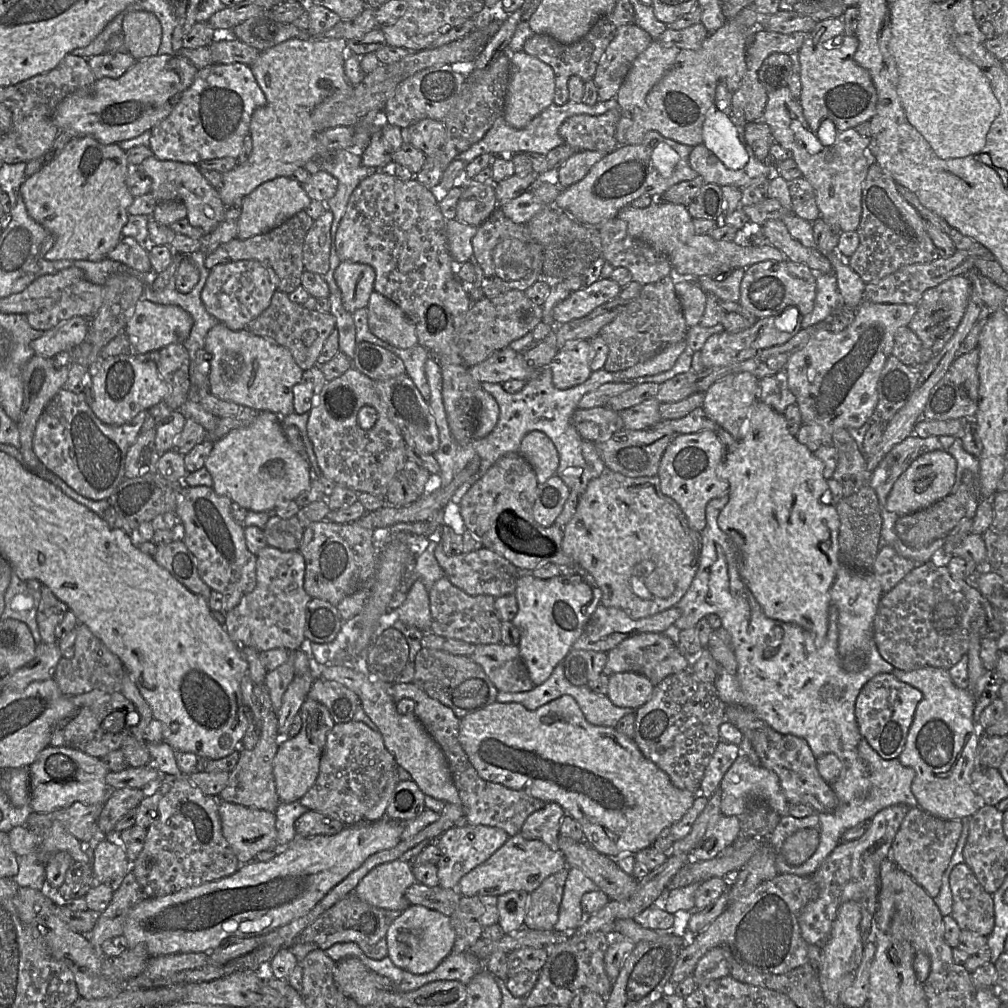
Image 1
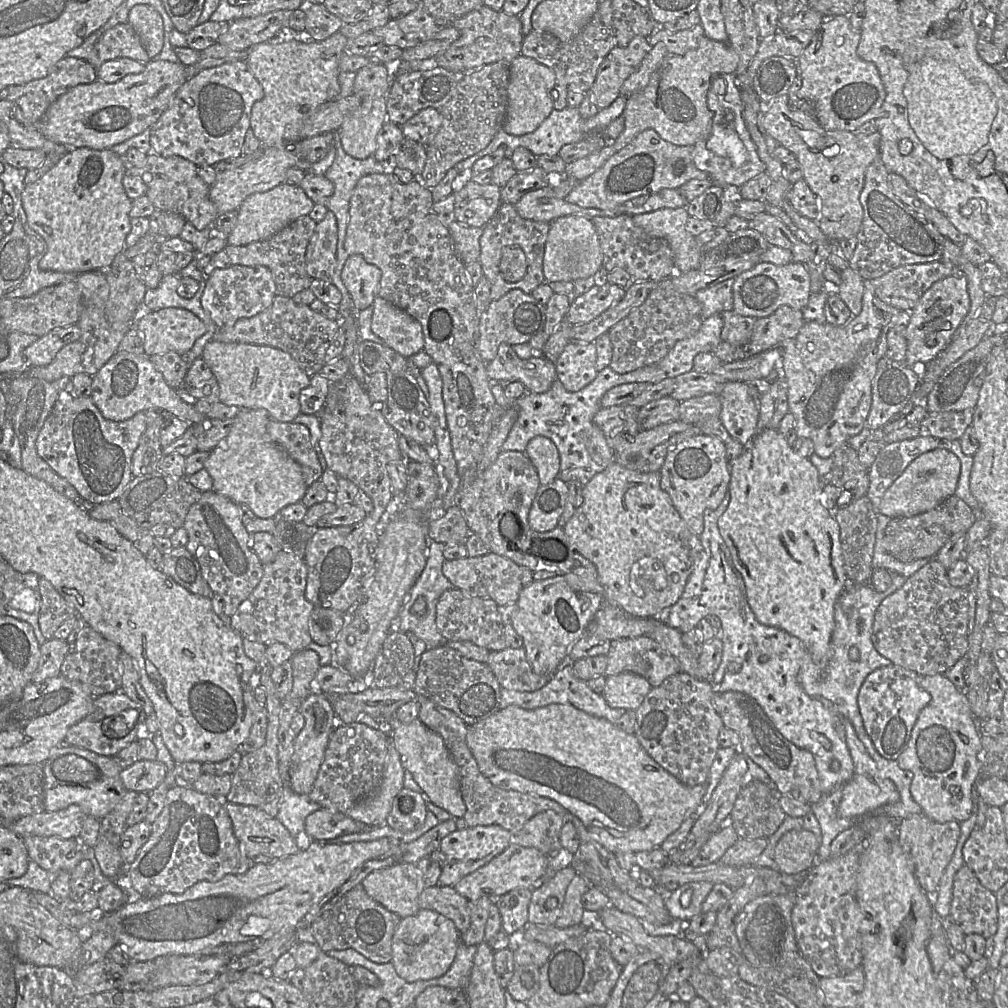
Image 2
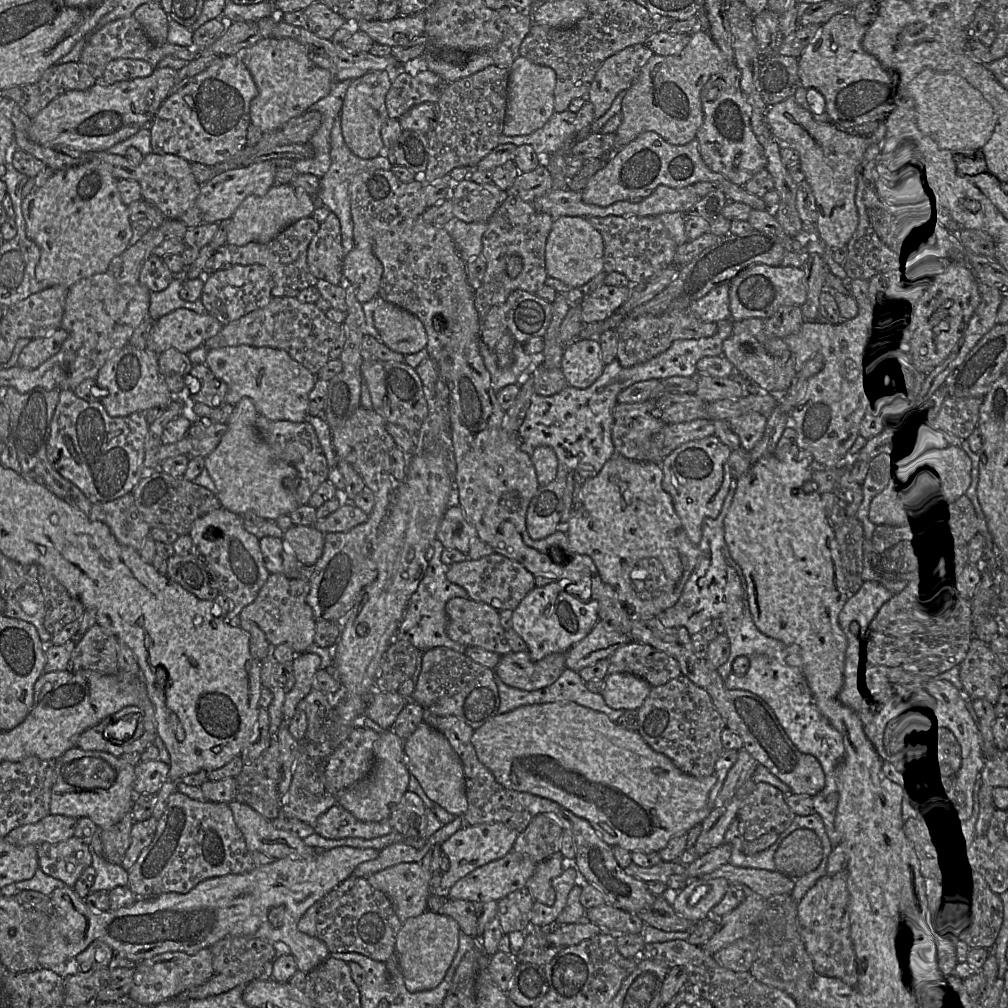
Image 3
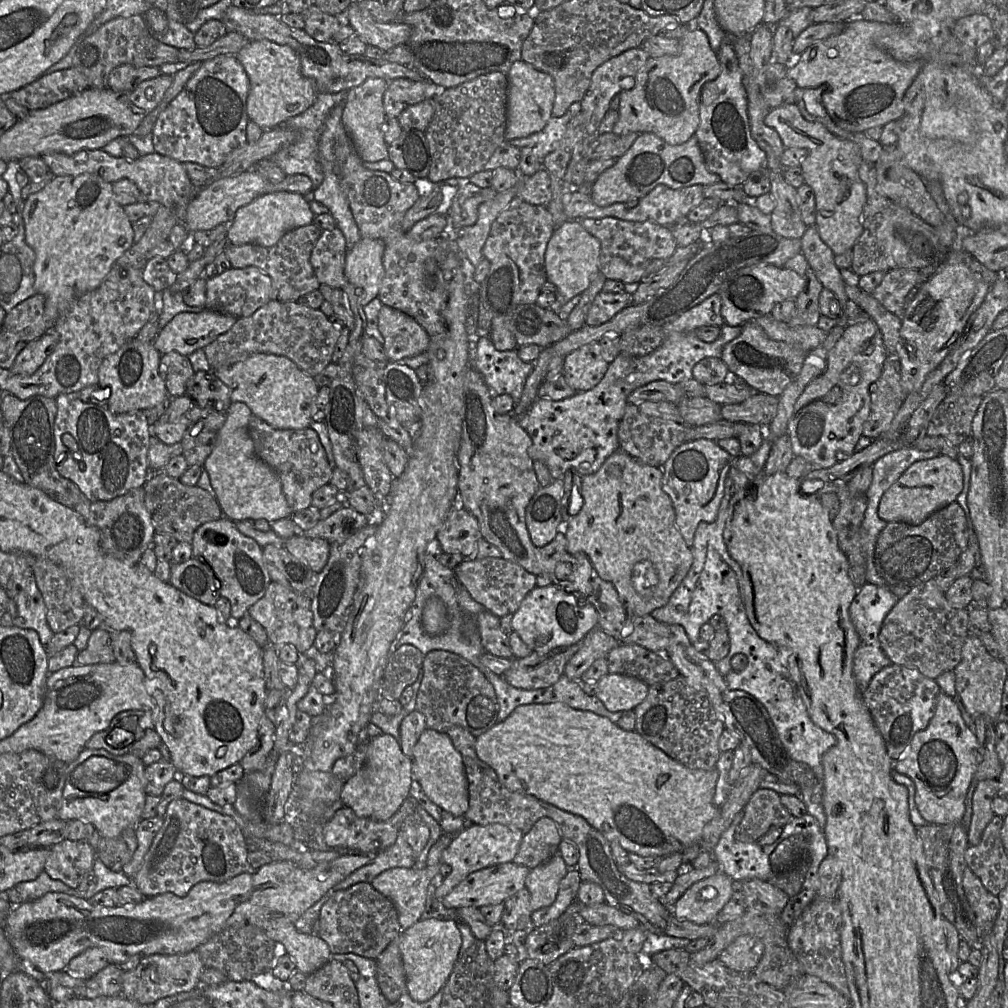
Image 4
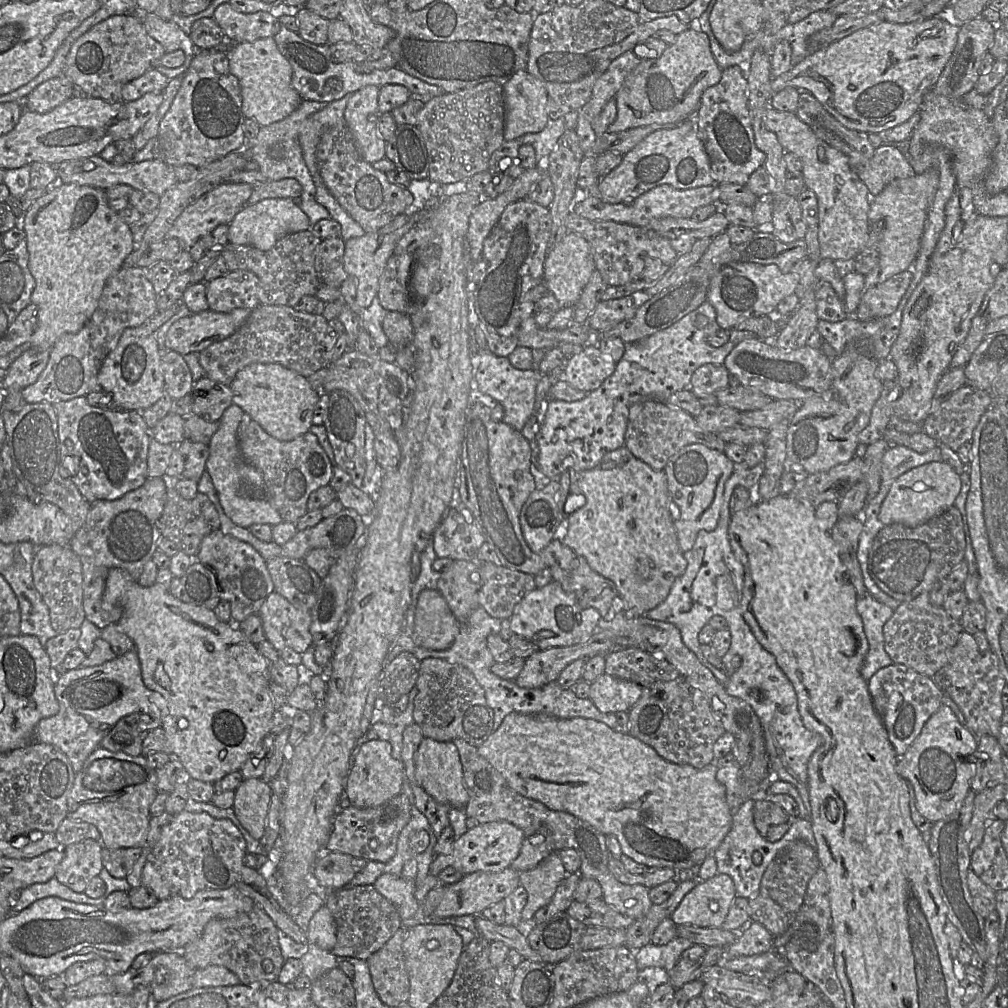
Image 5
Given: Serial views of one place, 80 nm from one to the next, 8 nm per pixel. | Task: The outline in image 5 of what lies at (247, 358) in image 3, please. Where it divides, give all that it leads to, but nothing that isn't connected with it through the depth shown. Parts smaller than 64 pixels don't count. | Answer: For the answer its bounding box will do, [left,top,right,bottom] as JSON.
[230,363,320,441]

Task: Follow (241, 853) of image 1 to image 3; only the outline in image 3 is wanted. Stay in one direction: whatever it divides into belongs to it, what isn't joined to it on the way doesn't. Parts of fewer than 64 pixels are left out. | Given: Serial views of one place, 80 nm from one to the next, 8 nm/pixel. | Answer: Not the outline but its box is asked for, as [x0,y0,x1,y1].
[228,799,324,859]

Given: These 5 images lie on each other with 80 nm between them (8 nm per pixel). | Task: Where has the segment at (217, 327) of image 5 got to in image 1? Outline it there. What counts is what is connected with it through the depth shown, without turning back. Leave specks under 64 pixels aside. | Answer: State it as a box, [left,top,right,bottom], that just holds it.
[124,299,193,355]

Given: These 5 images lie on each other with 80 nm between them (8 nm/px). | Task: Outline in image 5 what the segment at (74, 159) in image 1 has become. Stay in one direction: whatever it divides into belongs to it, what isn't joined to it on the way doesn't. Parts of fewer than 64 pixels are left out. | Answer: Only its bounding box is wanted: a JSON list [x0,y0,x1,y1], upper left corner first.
[18,183,136,351]

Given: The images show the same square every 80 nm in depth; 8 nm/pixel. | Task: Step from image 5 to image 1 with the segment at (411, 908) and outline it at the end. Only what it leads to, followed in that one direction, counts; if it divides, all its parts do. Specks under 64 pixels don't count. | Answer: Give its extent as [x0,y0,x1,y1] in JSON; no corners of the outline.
[353,861,416,912]

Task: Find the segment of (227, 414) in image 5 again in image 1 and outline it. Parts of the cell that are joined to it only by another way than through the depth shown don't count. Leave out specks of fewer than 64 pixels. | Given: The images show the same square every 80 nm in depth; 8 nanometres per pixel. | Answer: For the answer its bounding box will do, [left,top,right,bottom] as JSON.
[204,411,317,513]

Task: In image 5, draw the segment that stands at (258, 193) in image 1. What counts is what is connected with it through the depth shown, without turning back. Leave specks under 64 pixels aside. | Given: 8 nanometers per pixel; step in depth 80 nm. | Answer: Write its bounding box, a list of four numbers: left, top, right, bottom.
[228,198,312,251]

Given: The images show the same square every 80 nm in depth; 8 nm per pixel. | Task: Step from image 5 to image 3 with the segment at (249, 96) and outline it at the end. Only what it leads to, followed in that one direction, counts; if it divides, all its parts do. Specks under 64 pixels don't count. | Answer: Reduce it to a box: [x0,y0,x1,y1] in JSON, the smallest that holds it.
[240,38,330,133]

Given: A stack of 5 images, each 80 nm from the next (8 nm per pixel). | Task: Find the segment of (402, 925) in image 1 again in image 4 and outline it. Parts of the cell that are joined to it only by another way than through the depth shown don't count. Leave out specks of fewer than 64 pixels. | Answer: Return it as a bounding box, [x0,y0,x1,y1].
[399,919,462,1002]

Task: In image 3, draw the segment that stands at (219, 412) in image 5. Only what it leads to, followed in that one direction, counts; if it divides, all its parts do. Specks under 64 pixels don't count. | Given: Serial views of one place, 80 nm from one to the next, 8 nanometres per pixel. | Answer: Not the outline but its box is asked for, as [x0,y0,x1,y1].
[189,364,228,407]

